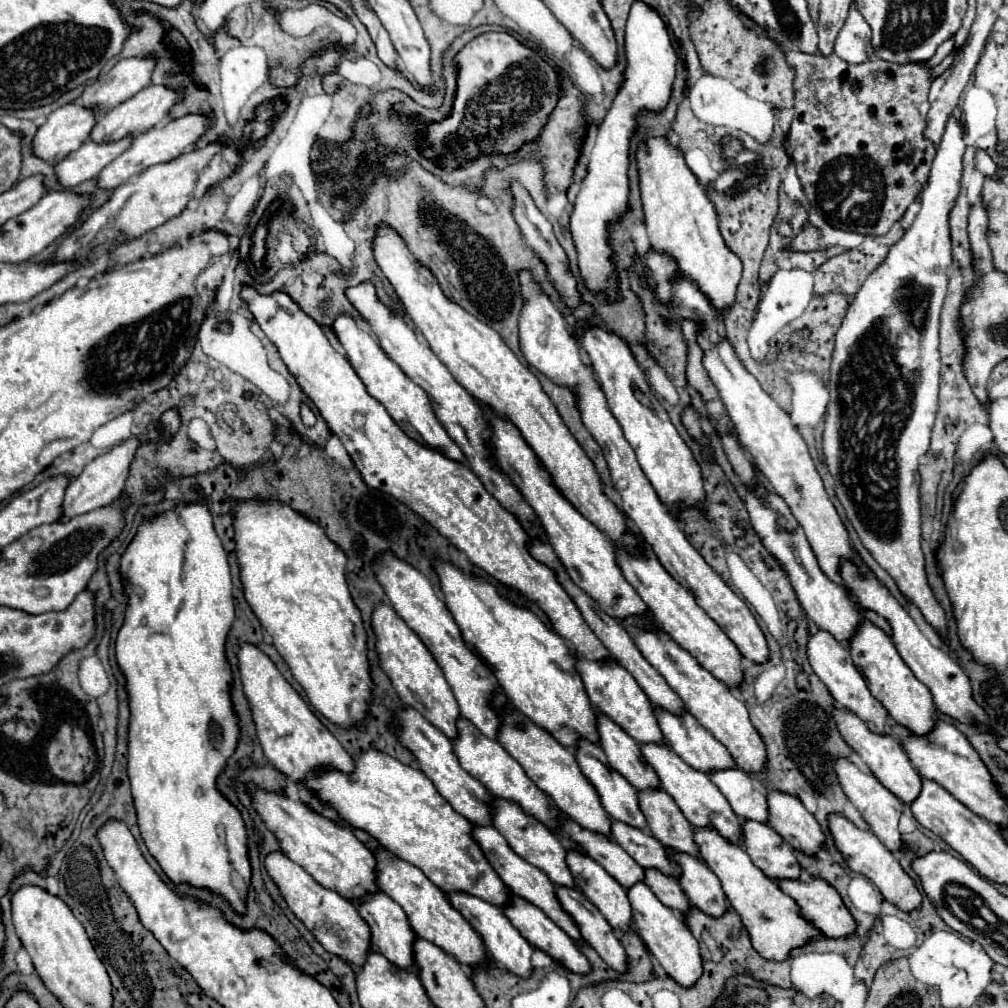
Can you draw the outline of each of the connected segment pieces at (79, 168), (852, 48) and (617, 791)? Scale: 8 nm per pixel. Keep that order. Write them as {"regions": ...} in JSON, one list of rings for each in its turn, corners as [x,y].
{"regions":[[[[121,138],[121,142],[103,142],[101,146],[97,146],[97,142],[87,140],[79,150],[57,162],[55,172],[59,176],[59,182],[65,188],[73,188],[79,182],[97,178],[97,174],[109,162],[113,162],[113,158],[117,158],[131,146],[131,142],[133,138]]],[[[855,4],[849,8],[847,20],[837,34],[833,52],[849,64],[861,64],[873,54],[869,24],[865,22],[863,14],[857,10]]],[[[581,742],[579,748],[577,748],[577,752],[575,752],[575,758],[577,758],[577,764],[579,764],[581,772],[595,786],[595,790],[597,790],[597,794],[601,798],[601,804],[607,810],[607,814],[613,820],[619,820],[619,822],[625,822],[625,824],[629,824],[633,828],[645,830],[647,822],[645,822],[645,816],[641,814],[641,808],[637,806],[637,790],[617,770],[613,770],[609,766],[609,762],[607,762],[605,752],[601,750],[601,746],[595,746],[591,742]]]]}

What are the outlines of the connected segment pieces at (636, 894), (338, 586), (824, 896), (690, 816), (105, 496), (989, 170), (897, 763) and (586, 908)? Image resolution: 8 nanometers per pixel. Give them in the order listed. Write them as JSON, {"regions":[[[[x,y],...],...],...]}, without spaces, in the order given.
{"regions":[[[[643,882],[631,886],[627,890],[631,908],[633,908],[633,920],[637,934],[649,948],[649,952],[659,960],[663,970],[679,984],[679,986],[693,986],[697,978],[701,978],[701,952],[697,946],[697,940],[693,938],[691,930],[685,926],[685,920],[671,908],[659,902],[659,898],[651,892],[651,888]]],[[[233,502],[233,526],[245,600],[261,618],[263,630],[273,638],[275,650],[287,662],[295,680],[303,686],[313,708],[337,726],[357,726],[369,706],[369,658],[367,632],[345,580],[345,552],[331,542],[319,524],[281,502]]],[[[815,878],[809,884],[801,880],[781,880],[779,888],[799,904],[801,914],[827,938],[845,938],[853,934],[857,922],[853,922],[837,890],[825,880]]],[[[643,744],[641,746],[641,752],[643,752],[645,760],[659,774],[661,788],[677,802],[677,806],[681,808],[681,812],[685,814],[685,818],[689,820],[689,824],[693,828],[713,826],[713,830],[717,830],[725,840],[729,840],[733,844],[743,844],[743,838],[741,838],[743,820],[737,814],[733,814],[733,808],[729,806],[727,798],[717,790],[717,786],[713,786],[713,782],[711,782],[711,778],[707,774],[697,772],[691,766],[687,766],[669,746]]],[[[129,436],[119,446],[111,448],[107,454],[101,454],[93,462],[89,462],[85,466],[85,470],[69,484],[69,490],[65,492],[65,502],[63,502],[65,514],[61,516],[61,522],[69,520],[77,514],[85,514],[95,508],[101,508],[101,506],[113,502],[115,498],[119,498],[125,488],[125,482],[129,478],[129,468],[131,468],[131,462],[135,460],[135,452],[139,446],[141,446],[141,438]]],[[[977,150],[977,156],[975,156],[975,166],[981,174],[987,174],[987,176],[995,176],[995,162],[991,160],[991,156],[985,152],[985,150]]],[[[835,708],[833,712],[839,732],[841,736],[847,740],[847,744],[867,762],[867,766],[871,768],[871,772],[875,774],[875,778],[887,788],[891,790],[901,802],[911,804],[913,798],[917,798],[917,794],[921,794],[921,776],[915,770],[915,766],[909,762],[909,756],[905,754],[903,746],[893,738],[893,736],[879,736],[869,732],[869,728],[865,726],[863,720],[859,720],[855,714],[847,712],[847,710],[839,710]]],[[[557,888],[557,896],[563,910],[569,912],[581,928],[585,942],[609,964],[609,968],[613,968],[615,972],[627,972],[627,952],[621,946],[621,940],[617,938],[615,930],[597,910],[597,906],[593,906],[593,902],[589,902],[589,898],[583,892],[573,888]]]]}

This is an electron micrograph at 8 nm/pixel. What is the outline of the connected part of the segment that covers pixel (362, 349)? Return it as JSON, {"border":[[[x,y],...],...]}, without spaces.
{"border":[[[339,316],[333,322],[333,332],[339,338],[341,346],[345,348],[347,358],[349,358],[351,366],[355,368],[357,376],[363,380],[367,392],[373,398],[377,398],[387,408],[387,412],[391,414],[391,418],[397,422],[397,426],[409,438],[415,438],[417,442],[421,442],[423,446],[429,446],[433,450],[441,450],[441,454],[445,454],[447,458],[453,458],[455,462],[465,462],[465,456],[461,454],[461,448],[449,438],[449,434],[445,432],[445,428],[435,418],[431,402],[429,402],[425,390],[421,390],[413,380],[409,380],[403,374],[403,370],[381,350],[381,346],[379,346],[379,342],[377,342],[375,336],[371,336],[369,332],[365,332],[349,316]]]}

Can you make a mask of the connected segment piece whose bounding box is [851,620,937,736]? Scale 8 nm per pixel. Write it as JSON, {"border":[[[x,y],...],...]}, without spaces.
{"border":[[[863,620],[861,628],[851,640],[851,658],[863,674],[871,694],[887,708],[889,716],[897,724],[905,726],[915,736],[925,736],[929,734],[929,730],[933,730],[937,722],[937,708],[933,706],[933,696],[929,694],[929,688],[921,680],[917,680],[909,666],[905,666],[903,658],[897,654],[897,648],[893,646],[893,640],[881,628]]]}

